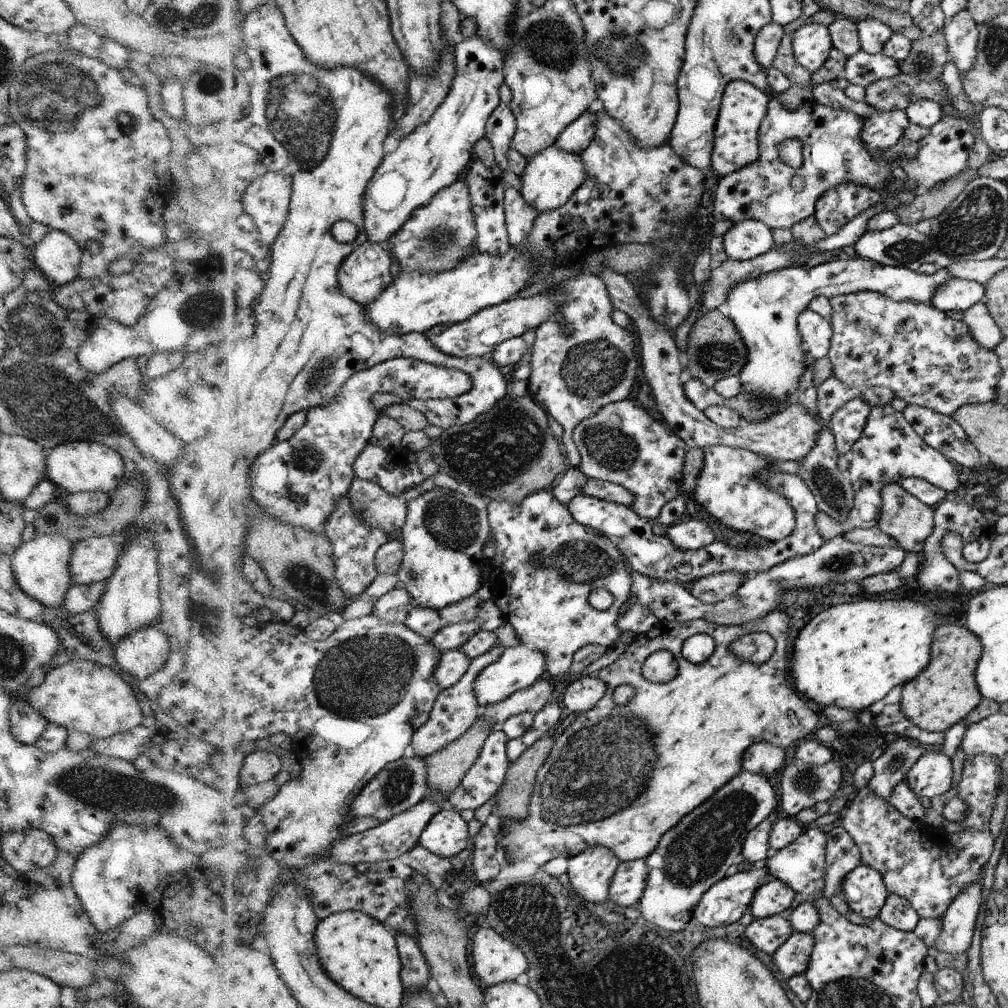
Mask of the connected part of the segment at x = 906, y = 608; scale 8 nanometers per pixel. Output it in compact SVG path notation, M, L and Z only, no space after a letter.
M928 596L924 602L870 598L819 612L793 642L796 650L791 671L798 694L821 706L866 711L892 688L910 682L928 668L936 628L960 619L957 608L958 600Z

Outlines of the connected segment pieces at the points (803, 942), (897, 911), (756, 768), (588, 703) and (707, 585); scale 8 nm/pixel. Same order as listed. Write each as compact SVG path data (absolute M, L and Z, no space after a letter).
M810 933L792 934L791 938L772 955L780 974L791 979L803 974L810 967L811 952L814 950L814 936Z
M889 893L887 896L884 906L880 909L879 917L884 924L892 925L904 932L914 932L920 920L919 913L912 908L909 900L894 893Z
M762 741L748 748L743 758L744 771L767 775L778 768L784 768L791 758L791 753L779 746Z
M587 675L574 679L560 698L562 707L576 714L590 711L607 692L607 685L598 676Z
M724 571L696 579L692 584L692 594L698 600L713 605L723 601L739 590L742 582L742 573Z

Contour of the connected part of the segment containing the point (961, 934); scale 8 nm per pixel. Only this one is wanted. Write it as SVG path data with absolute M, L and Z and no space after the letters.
M982 872L975 883L959 896L947 908L943 916L940 936L933 944L938 951L960 954L970 948L970 941L976 928L978 910L982 906Z

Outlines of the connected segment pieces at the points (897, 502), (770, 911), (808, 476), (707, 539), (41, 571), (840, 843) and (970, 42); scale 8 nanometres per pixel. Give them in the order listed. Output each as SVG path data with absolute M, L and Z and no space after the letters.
M898 482L885 484L881 490L882 509L878 527L906 552L920 554L924 541L933 531L934 509L924 504L919 497L912 496L907 489Z
M770 880L767 884L760 885L755 892L751 913L756 919L766 919L782 914L794 902L794 898L796 898L794 894L795 890L784 884L784 881Z
M828 424L818 435L817 445L810 451L810 454L807 454L806 458L798 461L800 464L799 475L804 479L804 482L815 496L819 510L828 514L836 522L846 524L848 514L854 508L855 489L851 484L848 473L840 471L836 465L838 464L839 454L837 453L834 439Z
M681 518L667 528L667 537L676 548L687 550L699 549L712 544L714 533L708 524L693 518Z
M47 534L32 541L22 543L11 558L16 586L20 587L30 598L37 600L49 609L64 609L65 596L72 584L69 573L69 560L74 544L66 537Z
M840 824L828 829L827 833L826 888L822 894L846 916L850 910L843 886L846 876L862 864L861 853L858 851L859 845Z
M964 9L946 20L946 26L947 51L958 72L961 76L965 75L973 67L979 52L979 25Z

